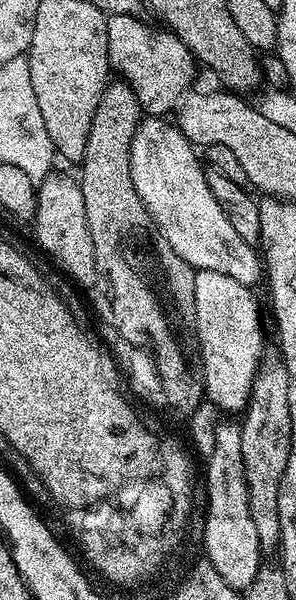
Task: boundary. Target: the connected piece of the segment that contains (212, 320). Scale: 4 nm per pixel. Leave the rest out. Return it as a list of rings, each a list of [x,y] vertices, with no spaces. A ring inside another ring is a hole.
[[[195,271],[194,281],[198,353],[202,356],[205,399],[223,413],[241,413],[250,400],[254,379],[264,363],[262,351],[266,348],[266,336],[262,333],[262,320],[258,317],[258,300],[249,287],[217,271]]]

